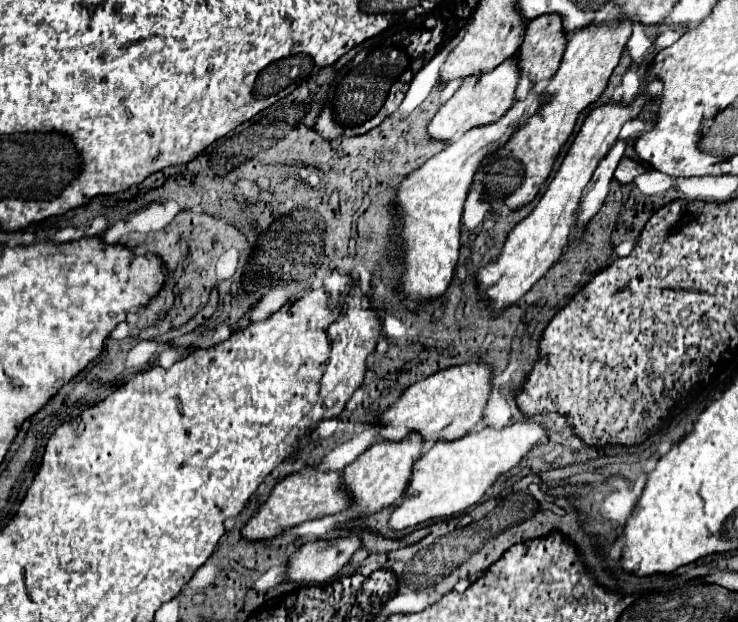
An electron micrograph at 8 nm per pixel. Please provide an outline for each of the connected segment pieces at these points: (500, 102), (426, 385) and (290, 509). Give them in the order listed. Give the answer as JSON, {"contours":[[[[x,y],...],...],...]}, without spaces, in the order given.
{"contours":[[[[508,58],[504,64],[500,64],[492,72],[486,72],[480,78],[464,80],[462,86],[456,90],[456,94],[430,120],[430,124],[426,128],[428,138],[448,144],[448,142],[452,142],[452,138],[462,136],[464,132],[468,132],[476,126],[486,126],[486,124],[500,120],[512,106],[512,98],[514,98],[518,80],[520,80],[520,70],[516,68],[516,58]]],[[[472,362],[440,370],[402,392],[402,396],[386,408],[376,424],[380,426],[380,440],[400,442],[410,432],[418,432],[424,442],[432,440],[458,440],[474,428],[484,412],[492,392],[492,368],[488,364]]],[[[302,468],[300,472],[294,472],[286,478],[282,478],[270,492],[268,500],[258,508],[258,512],[252,514],[252,518],[242,526],[242,538],[244,540],[268,540],[284,530],[314,520],[322,518],[328,514],[338,514],[344,508],[348,508],[350,500],[344,496],[346,492],[342,490],[342,474],[340,472],[318,472],[316,468]]]]}

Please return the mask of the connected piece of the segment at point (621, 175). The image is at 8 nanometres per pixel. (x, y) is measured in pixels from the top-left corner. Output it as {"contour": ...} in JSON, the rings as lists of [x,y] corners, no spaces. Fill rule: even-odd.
{"contour":[[[622,158],[616,172],[614,172],[614,180],[618,180],[620,184],[630,184],[634,180],[634,176],[646,172],[646,168],[640,162],[634,162],[630,158]]]}

